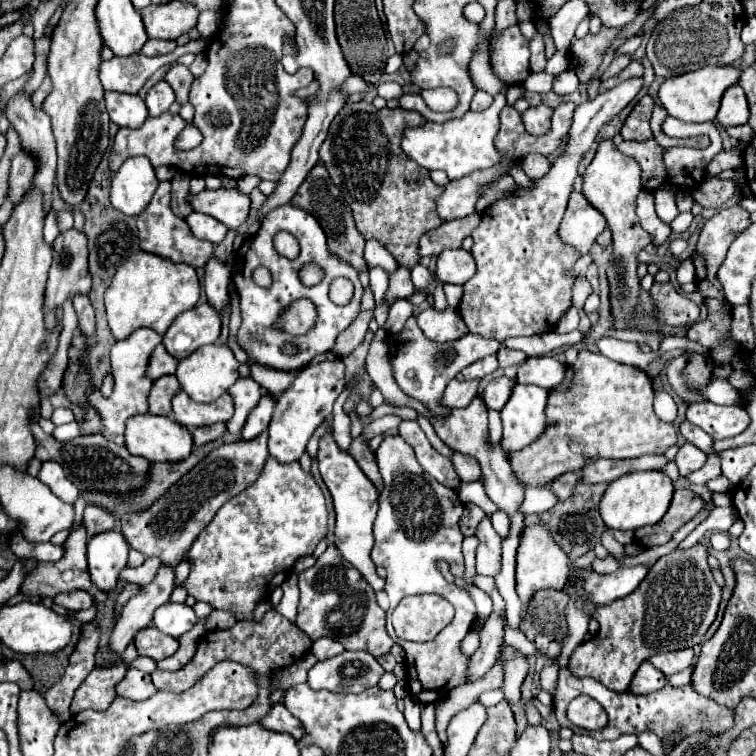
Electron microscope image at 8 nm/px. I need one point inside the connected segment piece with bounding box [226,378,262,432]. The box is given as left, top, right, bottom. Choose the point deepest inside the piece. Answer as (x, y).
(245, 393)

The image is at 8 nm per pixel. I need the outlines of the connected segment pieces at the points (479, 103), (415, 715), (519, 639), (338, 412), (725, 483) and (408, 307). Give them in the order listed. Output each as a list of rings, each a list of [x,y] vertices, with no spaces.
[[[476,92],[470,110],[474,110],[474,112],[482,112],[482,110],[486,110],[490,104],[492,104],[492,96],[490,96],[490,94],[486,94],[486,92]]]
[[[410,694],[404,698],[404,702],[406,702],[404,716],[406,716],[408,726],[412,728],[412,732],[420,732],[420,728],[422,728],[422,724],[420,724],[420,702],[416,702],[416,698]]]
[[[508,624],[504,626],[504,630],[506,630],[506,636],[504,636],[506,644],[512,646],[514,650],[522,652],[526,658],[532,658],[532,656],[544,656],[544,654],[540,654],[540,650],[534,648],[534,644],[532,644],[530,640],[526,640],[526,636],[524,636],[520,630],[512,630]]]
[[[345,388],[334,403],[334,416],[332,416],[332,422],[334,422],[332,434],[334,434],[334,440],[340,446],[340,450],[346,450],[352,442],[352,438],[350,438],[350,418],[348,418],[348,414],[344,414],[343,410],[348,396],[349,390]]]
[[[723,475],[708,481],[706,484],[710,491],[724,493],[728,492],[728,488],[730,488],[731,485],[731,482]]]
[[[399,299],[390,306],[385,329],[389,334],[398,334],[413,314],[413,305],[406,299]]]

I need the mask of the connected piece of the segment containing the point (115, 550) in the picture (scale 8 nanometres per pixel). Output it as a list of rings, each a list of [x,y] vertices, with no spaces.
[[[108,530],[88,540],[88,568],[98,590],[112,592],[118,584],[118,574],[126,566],[128,542],[120,530]]]

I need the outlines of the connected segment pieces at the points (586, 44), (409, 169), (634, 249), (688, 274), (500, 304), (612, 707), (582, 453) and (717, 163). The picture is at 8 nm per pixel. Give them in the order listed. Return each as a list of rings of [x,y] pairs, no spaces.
[[[602,28],[602,32],[596,34],[596,36],[588,34],[588,36],[582,38],[582,40],[576,40],[576,38],[572,40],[570,54],[572,54],[574,58],[586,62],[586,66],[578,72],[580,82],[588,82],[588,80],[594,76],[596,68],[598,68],[600,62],[602,62],[604,50],[606,50],[608,44],[616,38],[616,32],[618,32],[616,28]]]
[[[368,102],[346,104],[332,120],[328,138],[320,148],[320,160],[352,208],[360,234],[366,240],[378,240],[406,268],[420,260],[418,240],[442,224],[436,216],[436,200],[444,186],[436,186],[428,170],[408,160],[400,148],[404,128],[418,128],[424,122],[418,112],[402,108],[378,110]]]
[[[612,140],[600,142],[594,160],[584,172],[582,194],[598,212],[602,212],[602,216],[608,222],[608,228],[612,230],[614,252],[606,268],[606,274],[608,274],[608,286],[610,286],[610,312],[612,312],[612,322],[616,330],[632,328],[632,316],[640,296],[640,278],[636,274],[638,254],[642,248],[652,244],[652,236],[644,232],[636,216],[636,196],[640,190],[642,190],[642,182],[640,182],[638,162],[630,156],[616,152],[616,146],[612,144]]]
[[[690,259],[683,261],[676,271],[676,277],[680,285],[696,281],[695,268]]]
[[[632,78],[632,80],[618,84],[616,88],[608,90],[608,92],[604,92],[604,94],[598,94],[594,100],[580,104],[574,112],[574,122],[568,132],[568,142],[562,148],[562,152],[558,154],[558,158],[552,162],[548,176],[542,176],[540,180],[532,180],[532,188],[518,186],[516,194],[496,200],[490,208],[486,208],[482,212],[480,226],[472,232],[472,238],[474,238],[472,256],[478,264],[478,270],[464,284],[464,296],[462,296],[462,302],[458,308],[458,312],[464,318],[470,332],[502,342],[510,336],[536,336],[536,334],[556,330],[556,322],[572,306],[570,290],[572,290],[574,278],[566,276],[566,270],[570,266],[574,266],[574,262],[578,260],[578,254],[574,248],[560,242],[558,226],[560,226],[560,220],[566,212],[566,204],[568,204],[568,196],[572,192],[574,178],[578,176],[578,164],[584,158],[584,154],[590,150],[590,146],[594,144],[598,132],[606,124],[610,124],[612,118],[628,106],[628,102],[640,92],[640,88],[642,88],[642,78]]]
[[[560,668],[556,690],[554,690],[554,714],[556,714],[556,720],[560,726],[568,726],[574,732],[582,732],[582,730],[578,726],[574,726],[572,722],[568,722],[566,708],[568,708],[570,700],[574,700],[580,694],[586,694],[586,696],[592,696],[594,700],[598,700],[608,714],[608,724],[602,730],[588,732],[588,736],[594,736],[596,740],[614,740],[620,734],[640,734],[644,730],[650,730],[660,738],[666,738],[670,732],[684,734],[684,730],[686,730],[686,736],[696,730],[710,730],[712,734],[720,734],[732,726],[732,716],[734,716],[734,712],[730,712],[728,708],[722,708],[716,702],[696,694],[690,684],[686,684],[682,688],[664,686],[658,692],[652,692],[646,696],[636,696],[632,692],[624,692],[624,694],[612,692],[592,678],[576,678],[576,676],[572,676],[572,672],[568,668]]]
[[[580,350],[578,360],[568,366],[560,386],[550,390],[546,406],[546,432],[526,446],[524,450],[510,456],[514,474],[528,486],[544,486],[558,478],[564,472],[576,472],[584,464],[596,458],[640,458],[644,454],[664,454],[670,446],[676,444],[674,426],[662,422],[652,408],[654,390],[650,378],[640,368],[614,362],[602,354]]]
[[[732,148],[732,150],[720,150],[712,162],[708,164],[708,174],[706,176],[718,176],[722,170],[728,168],[740,168],[742,166],[742,150]]]

